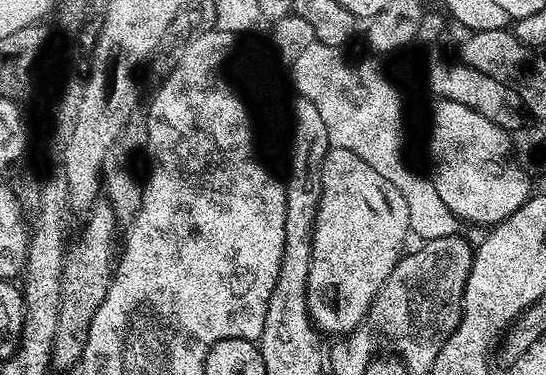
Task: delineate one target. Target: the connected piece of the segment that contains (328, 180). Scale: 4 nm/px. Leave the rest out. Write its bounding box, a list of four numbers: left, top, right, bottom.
[306,147,410,334]

